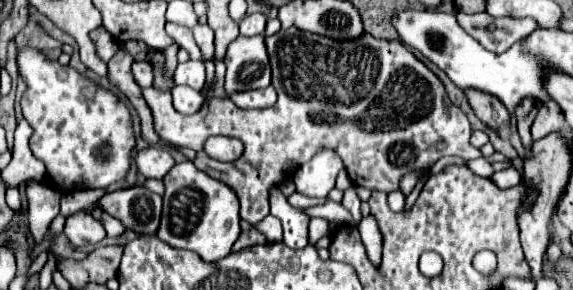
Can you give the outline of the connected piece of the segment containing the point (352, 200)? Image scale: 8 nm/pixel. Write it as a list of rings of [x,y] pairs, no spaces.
[[[351,186],[343,192],[343,202],[341,204],[351,212],[353,220],[357,224],[361,220],[361,210],[359,210],[359,198],[357,198],[357,192],[355,192],[355,186]]]

